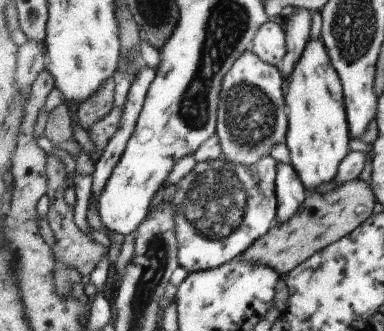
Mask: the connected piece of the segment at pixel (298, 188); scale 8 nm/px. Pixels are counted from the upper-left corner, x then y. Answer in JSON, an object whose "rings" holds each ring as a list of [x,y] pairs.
{"rings":[[[290,163],[278,166],[276,178],[278,211],[276,222],[287,222],[305,204],[309,193],[295,167]]]}

